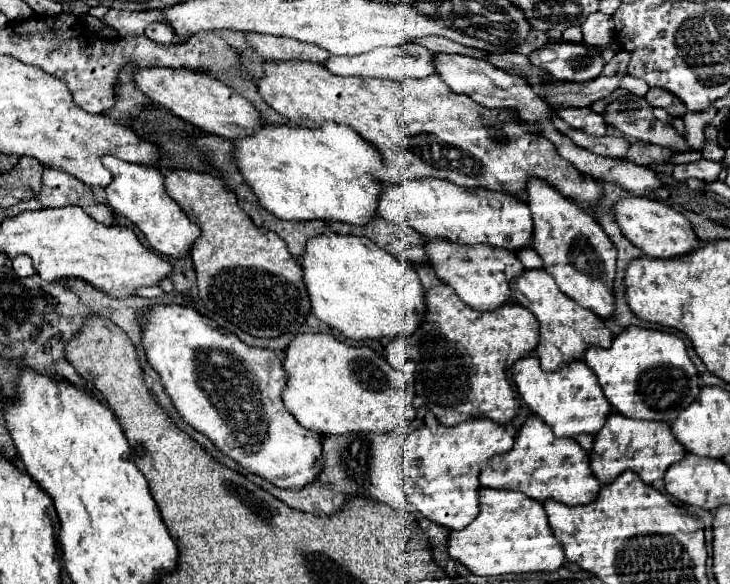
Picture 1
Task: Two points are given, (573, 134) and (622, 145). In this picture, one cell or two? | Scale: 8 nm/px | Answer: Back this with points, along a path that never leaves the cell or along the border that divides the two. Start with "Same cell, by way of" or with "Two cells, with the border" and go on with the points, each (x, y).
Same cell, by way of (599, 141), (614, 144)

